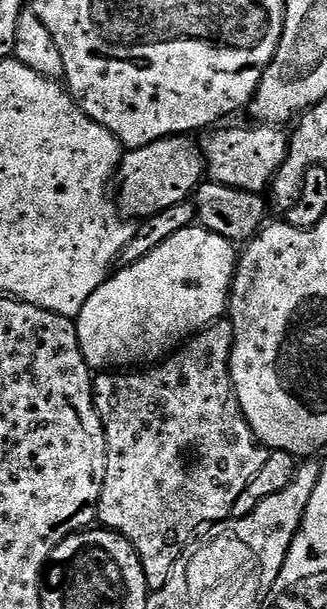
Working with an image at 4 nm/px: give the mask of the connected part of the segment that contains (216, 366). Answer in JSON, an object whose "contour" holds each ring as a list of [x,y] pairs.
{"contour":[[[223,317],[207,327],[205,331],[198,332],[169,357],[147,366],[145,369],[134,369],[129,373],[98,373],[93,376],[94,404],[100,413],[106,434],[106,476],[104,477],[104,489],[98,498],[97,522],[105,530],[123,535],[134,546],[142,562],[146,586],[151,592],[164,589],[164,585],[168,585],[175,567],[178,566],[191,546],[190,538],[202,526],[205,528],[207,525],[224,523],[233,516],[236,501],[240,501],[240,493],[244,493],[244,489],[248,489],[248,485],[256,477],[256,473],[260,473],[260,469],[264,469],[264,461],[268,454],[267,448],[263,447],[258,438],[254,436],[246,420],[243,400],[240,395],[238,399],[237,393],[234,392],[236,379],[230,374],[230,357],[234,354],[234,344],[234,326],[230,323],[229,318]]]}

